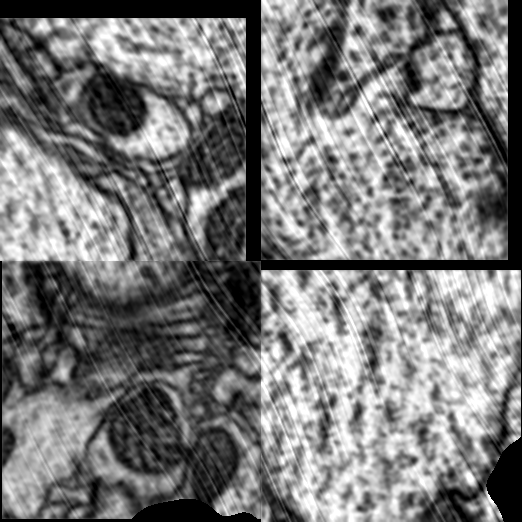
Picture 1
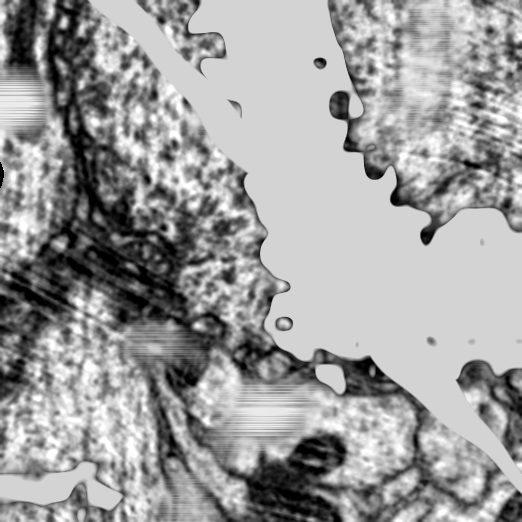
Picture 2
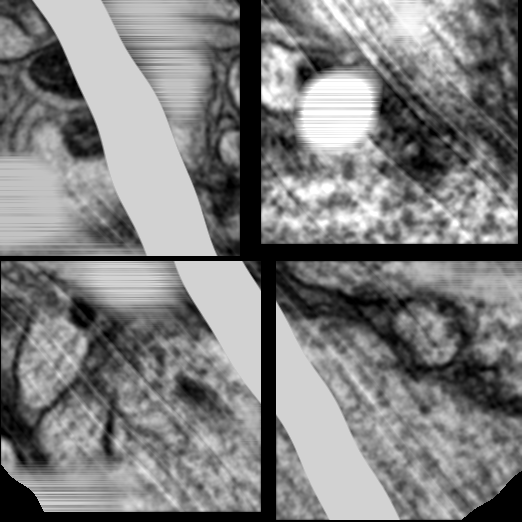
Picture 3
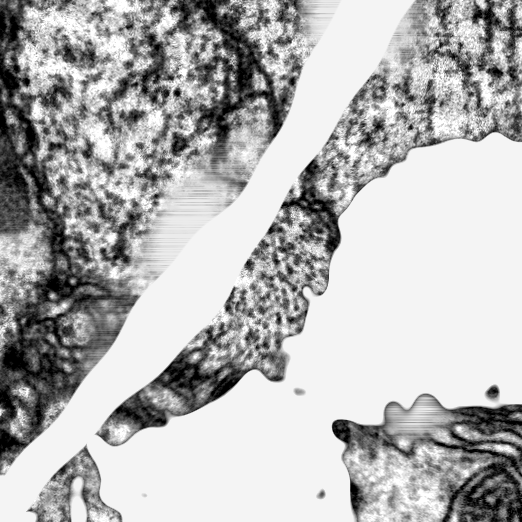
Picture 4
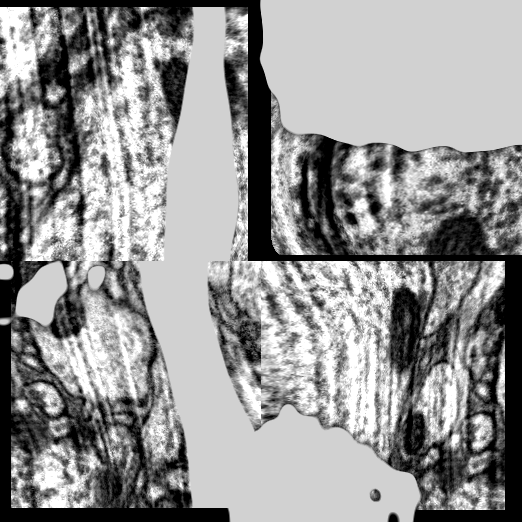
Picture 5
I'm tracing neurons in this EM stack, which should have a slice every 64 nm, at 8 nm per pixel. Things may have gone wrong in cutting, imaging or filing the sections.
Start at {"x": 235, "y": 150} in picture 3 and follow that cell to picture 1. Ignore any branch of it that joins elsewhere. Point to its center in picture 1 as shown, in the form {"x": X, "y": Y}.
{"x": 216, "y": 102}

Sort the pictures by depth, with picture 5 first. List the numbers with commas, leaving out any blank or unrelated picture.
5, 3, 2, 4, 1

